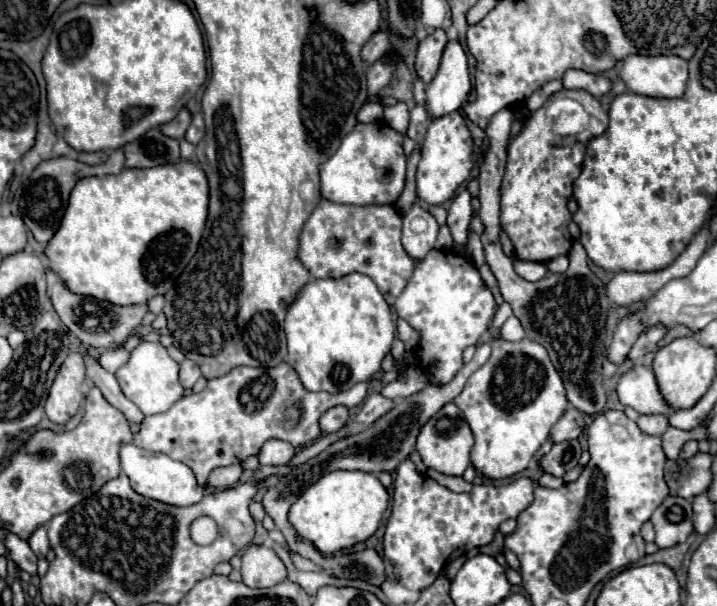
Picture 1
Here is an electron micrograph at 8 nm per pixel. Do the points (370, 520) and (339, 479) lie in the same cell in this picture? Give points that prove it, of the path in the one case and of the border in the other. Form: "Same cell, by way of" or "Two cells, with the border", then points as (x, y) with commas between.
Same cell, by way of (370, 501)

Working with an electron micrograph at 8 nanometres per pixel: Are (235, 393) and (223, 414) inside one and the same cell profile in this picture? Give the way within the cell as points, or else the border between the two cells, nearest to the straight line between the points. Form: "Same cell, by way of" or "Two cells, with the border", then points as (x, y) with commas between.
Same cell, by way of (229, 403)

